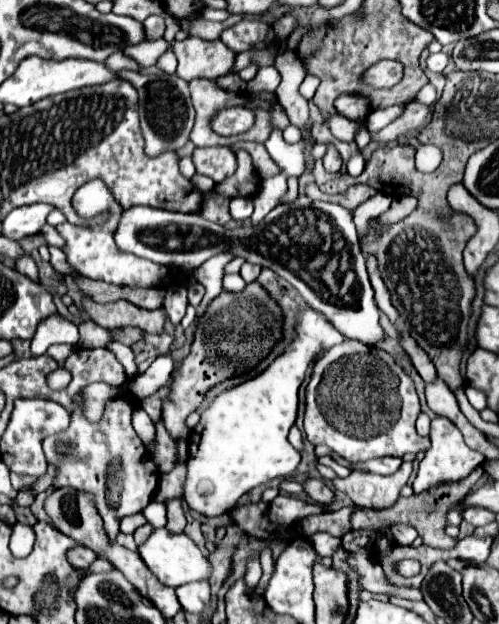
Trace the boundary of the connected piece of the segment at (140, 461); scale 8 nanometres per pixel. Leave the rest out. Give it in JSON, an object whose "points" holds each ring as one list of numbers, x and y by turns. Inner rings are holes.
{"points":[[78,394,78,396,74,398,74,410,70,412,70,426,68,426,64,432,60,432,60,434,56,434,56,436,48,436,48,438,44,440,44,454,46,454,46,460,48,460,52,466,56,466,54,486,72,486,72,488,76,488,76,490,90,492,90,494,94,496,94,500,96,500,98,514,100,514,102,520,104,520,104,528,106,528,110,540,114,540,116,534,118,534,116,526,118,526,120,518,130,516,130,514,136,514,136,512,140,512,140,510,144,510,144,508,148,506,148,502,150,502,150,498,152,498,152,494,154,494,154,490,156,490,158,478,160,478,158,468,156,468,156,464,152,462,150,452,148,452,146,448,142,448,142,440,138,438,138,434,136,434,134,428,132,428,132,412,134,412,134,404,128,404,128,400,112,398,112,400,106,402,104,412,102,412,102,418,100,418,98,422,90,422,90,420,84,416,84,410,82,410,82,396],[58,440,62,440,62,442,68,440,68,442,72,442,72,444,76,446,76,456,74,456,72,462,64,464,62,460,68,460,68,458,62,458,62,456,58,456,58,454,54,452,54,446,56,446],[108,464,122,464,122,472,120,472,120,478,116,478,116,482,108,482,108,476,106,476,106,474,108,474]]}

